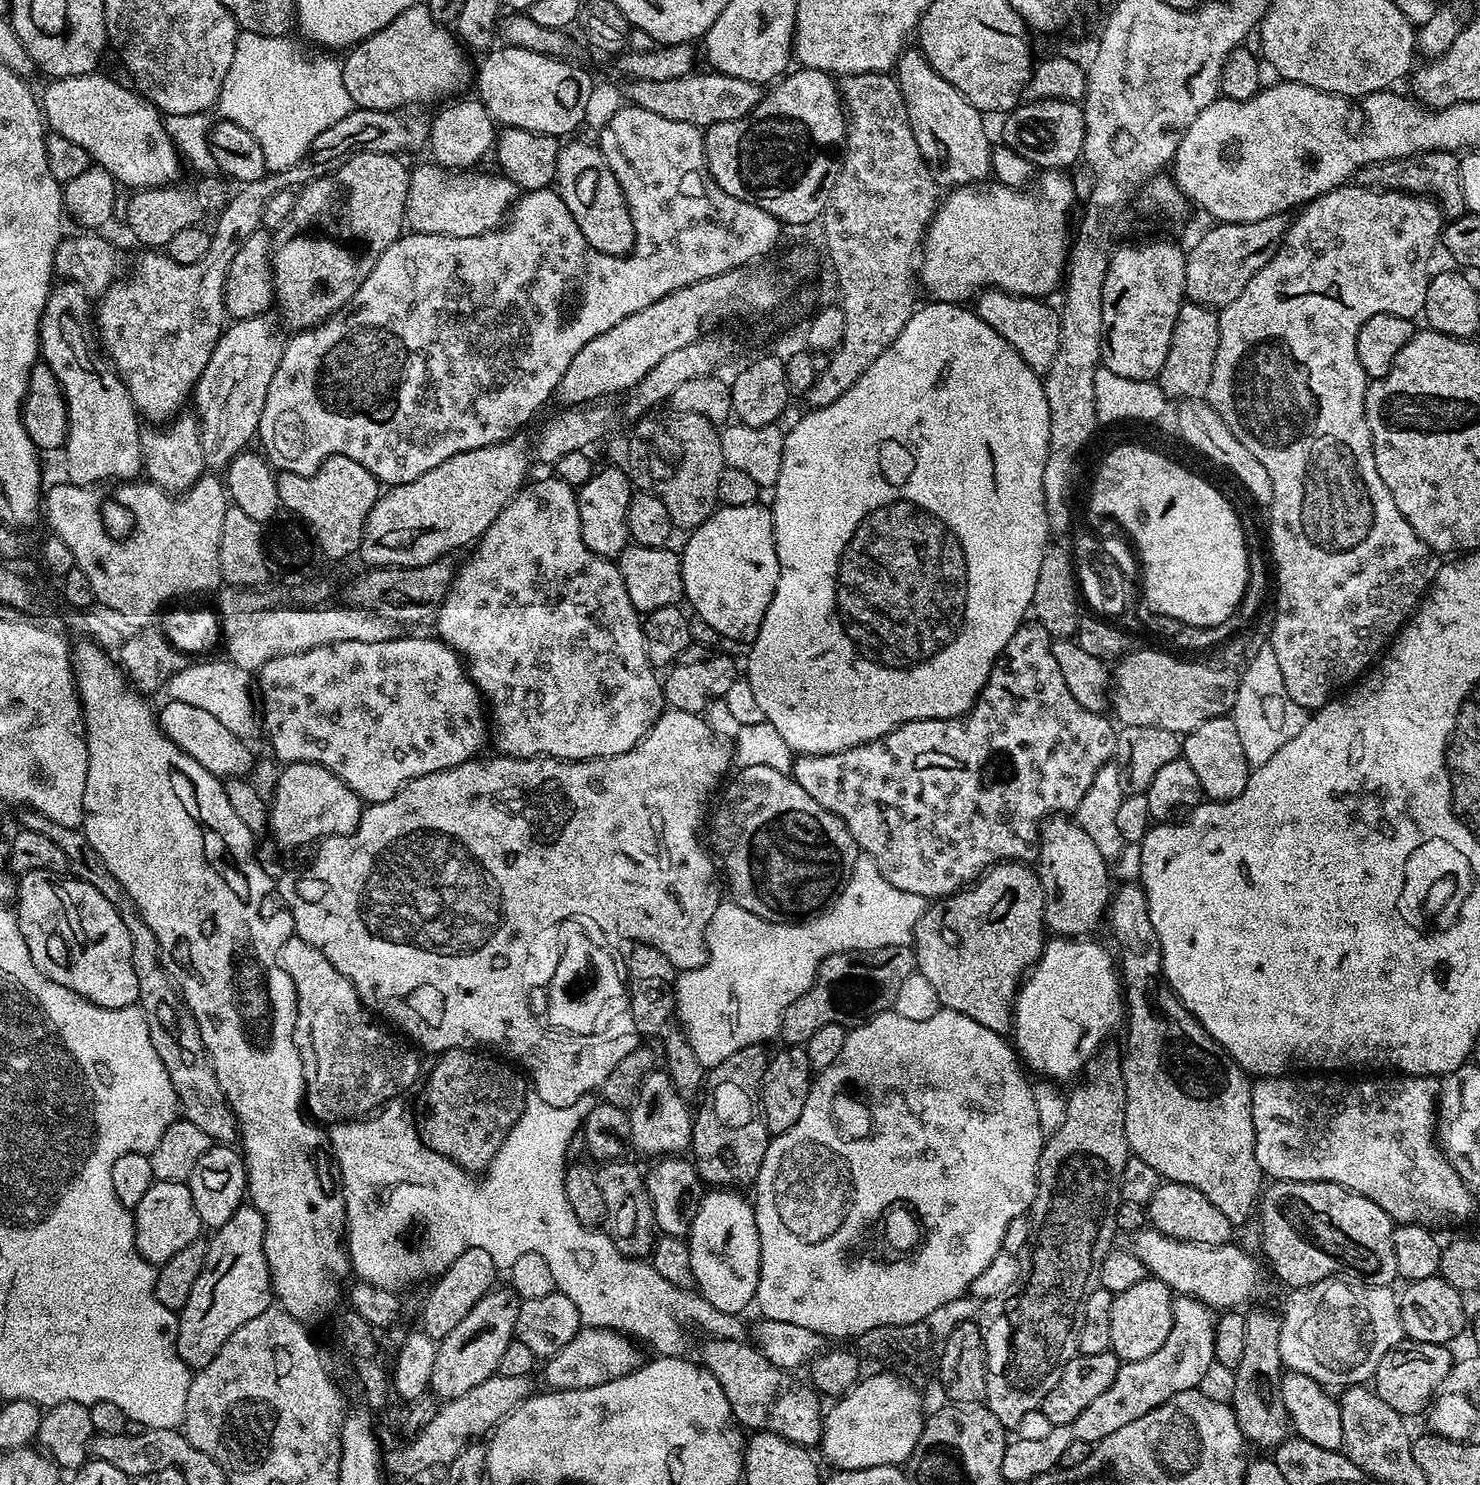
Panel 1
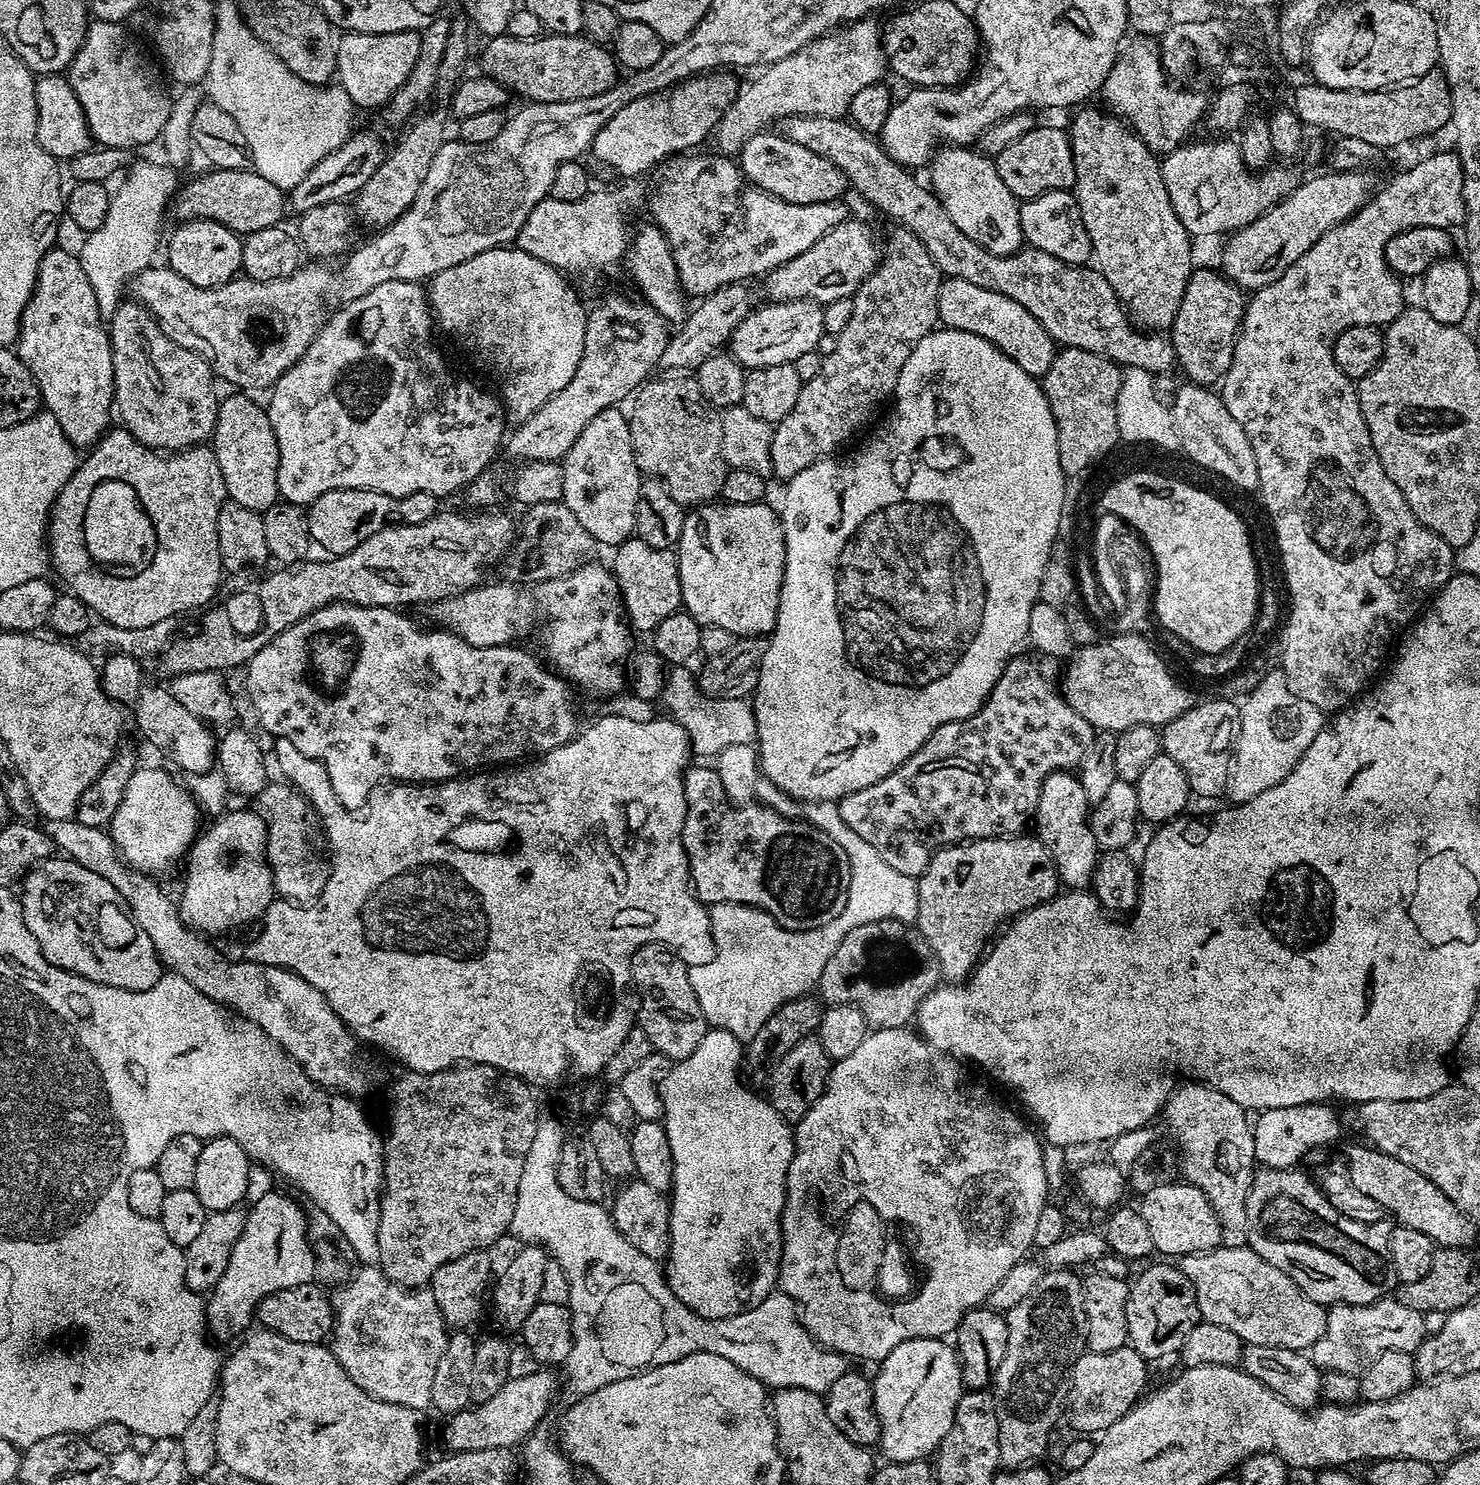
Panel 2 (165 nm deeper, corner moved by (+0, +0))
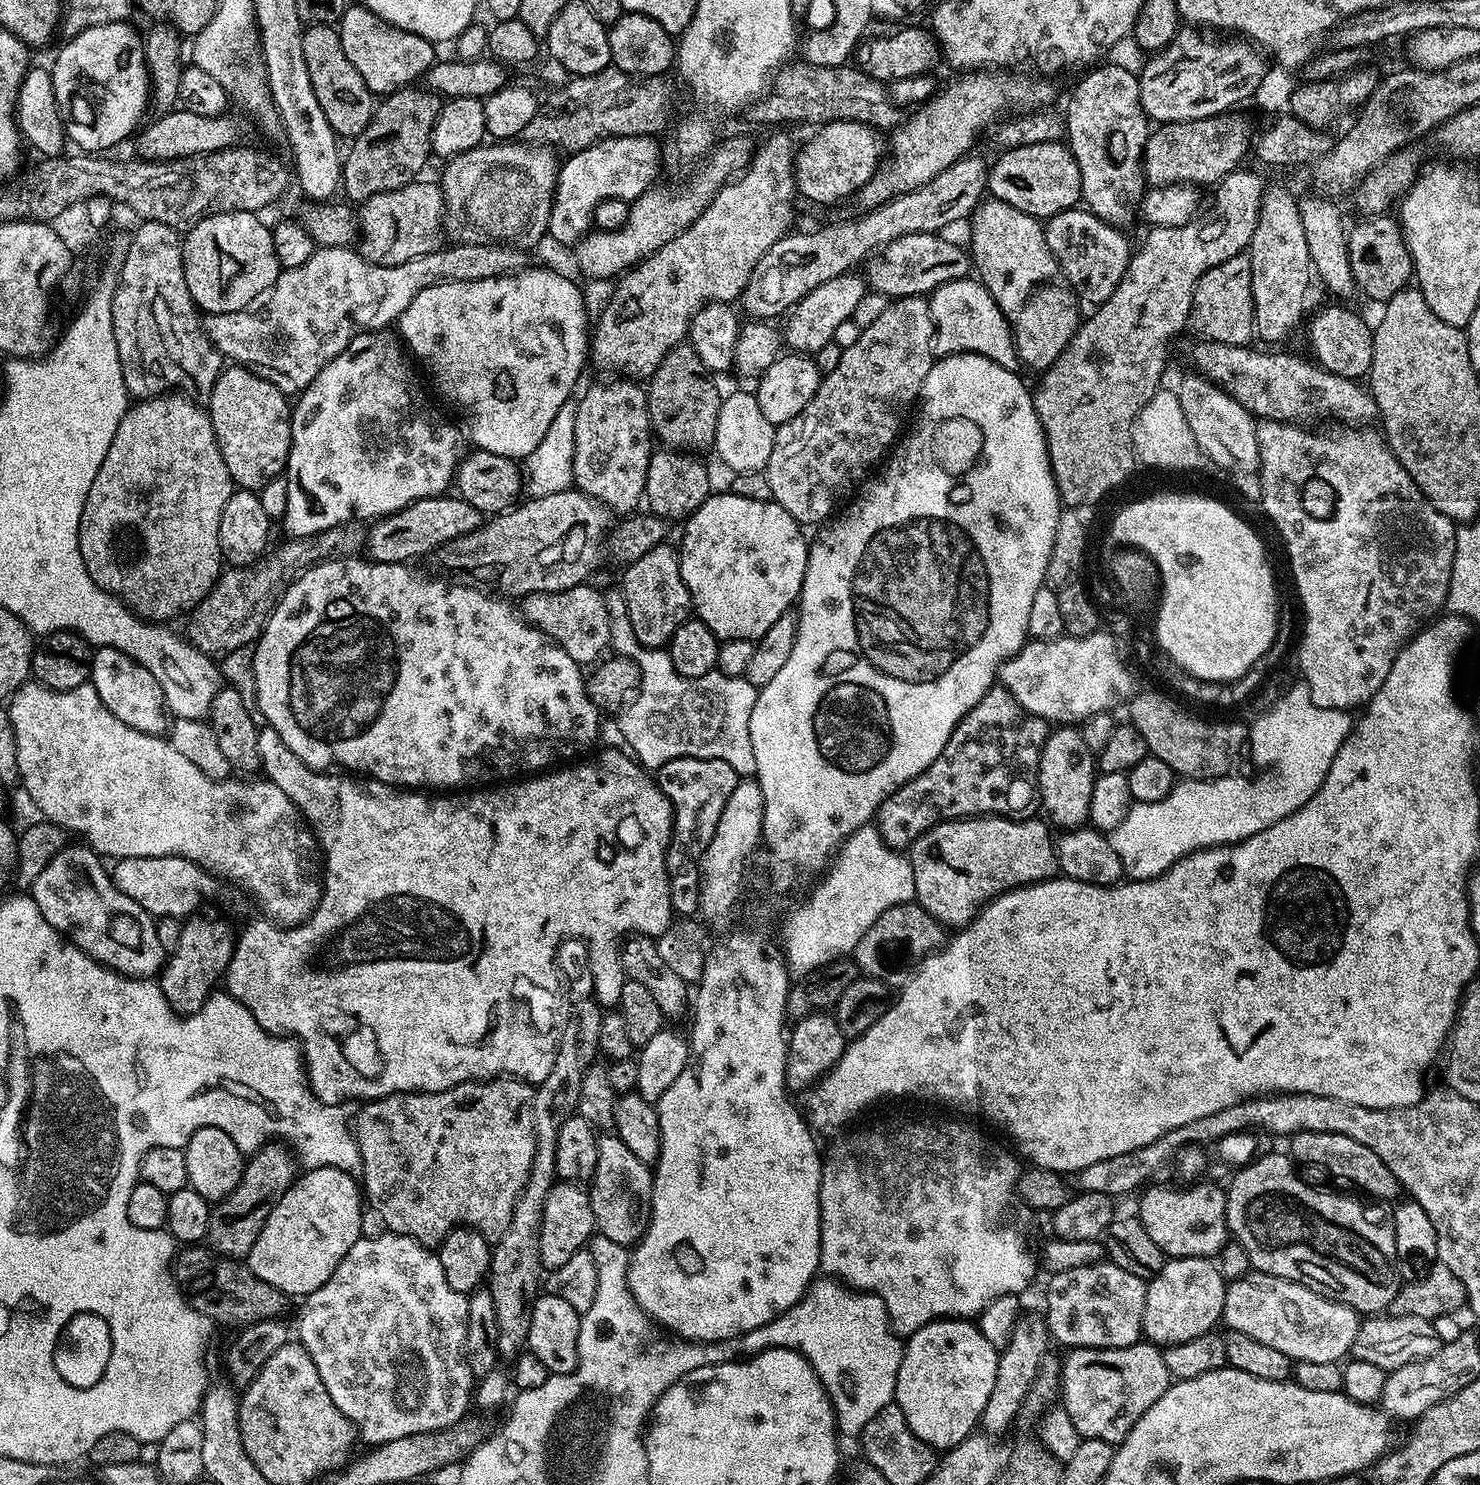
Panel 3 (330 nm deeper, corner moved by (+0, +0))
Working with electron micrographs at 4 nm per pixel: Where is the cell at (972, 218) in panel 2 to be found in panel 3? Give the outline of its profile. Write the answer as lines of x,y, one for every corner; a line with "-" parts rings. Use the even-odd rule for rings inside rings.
991,198
977,206
970,217
971,224
970,257
975,275
980,283
986,286
986,290
990,290
994,302
998,302
1006,322
1012,328
1012,337
1021,365
1025,369
1033,368
1036,374
1043,374
1063,354
1082,323
1078,297
1068,285
1068,279
1064,277
1064,271
1058,266
1054,254
1050,254
1050,246
1046,246
1044,224
1035,216
1022,214
1022,210
1014,210
1014,206

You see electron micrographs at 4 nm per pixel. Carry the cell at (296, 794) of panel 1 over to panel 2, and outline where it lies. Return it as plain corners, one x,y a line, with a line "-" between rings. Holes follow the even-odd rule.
228,810
213,822
208,832
206,830
197,835
186,853
184,889
178,895
184,925
208,938
232,932
251,920
259,921
264,911
274,903
273,889
266,886
268,823
263,815
256,810

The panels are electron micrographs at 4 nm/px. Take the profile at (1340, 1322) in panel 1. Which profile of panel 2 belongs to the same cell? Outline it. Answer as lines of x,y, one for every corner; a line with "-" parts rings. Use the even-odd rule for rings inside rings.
1396,1298
1376,1300
1373,1304
1334,1304
1327,1309
1327,1314
1326,1330
1319,1342
1310,1349
1312,1361
1321,1370
1360,1374
1365,1368
1369,1368
1378,1354
1386,1354
1386,1350
1415,1353
1416,1347
1426,1339
1424,1313
1410,1310

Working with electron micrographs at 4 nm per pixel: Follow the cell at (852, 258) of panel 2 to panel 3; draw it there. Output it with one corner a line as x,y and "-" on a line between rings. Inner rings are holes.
927,232
895,239
865,263
864,276
873,291
893,300
929,295
948,281
965,279
971,268
971,257
965,249
963,251
956,243
946,239
946,236

